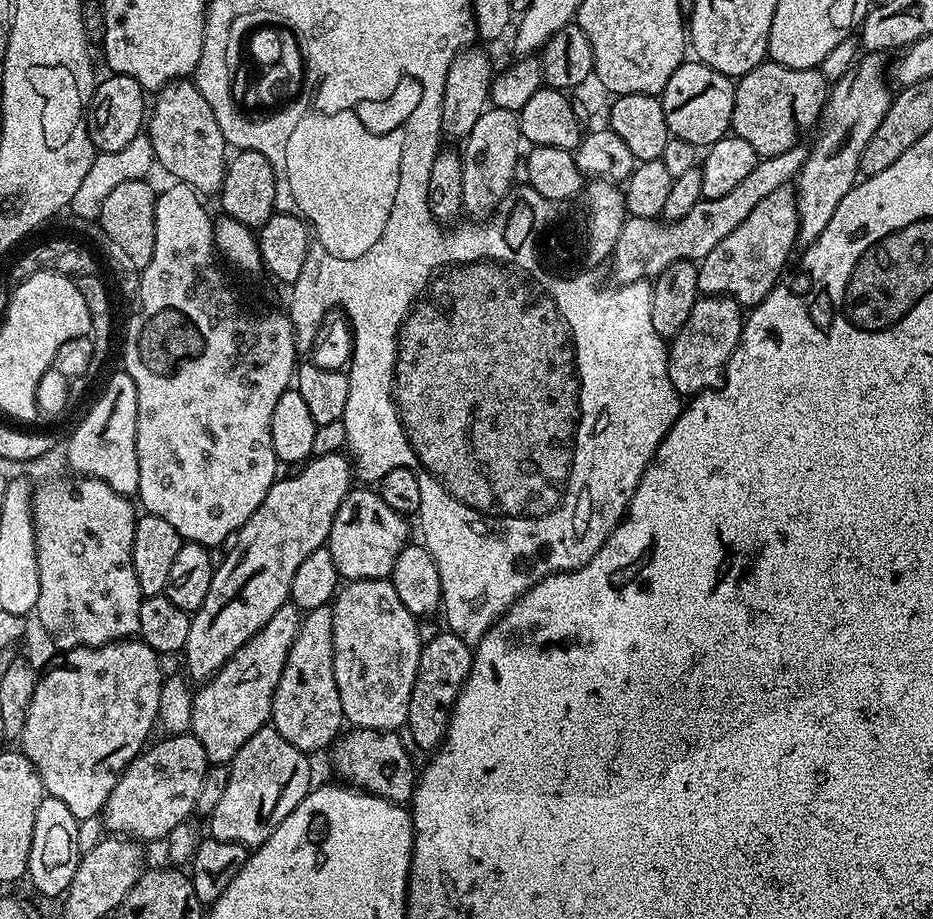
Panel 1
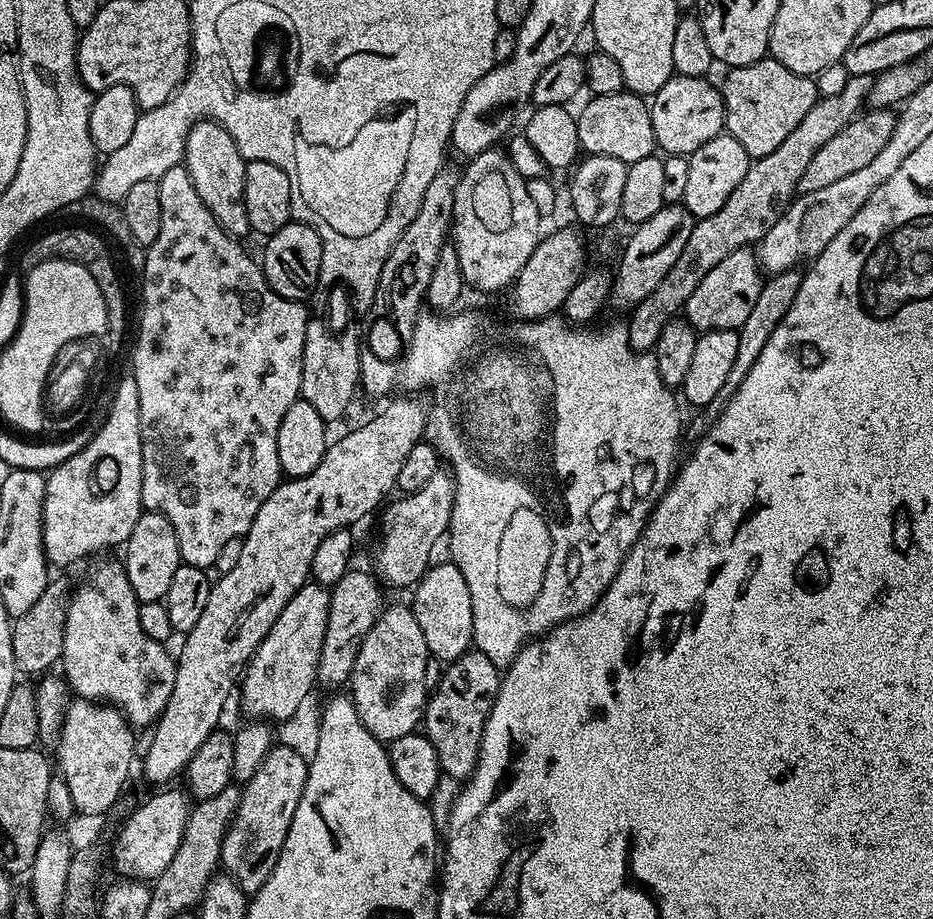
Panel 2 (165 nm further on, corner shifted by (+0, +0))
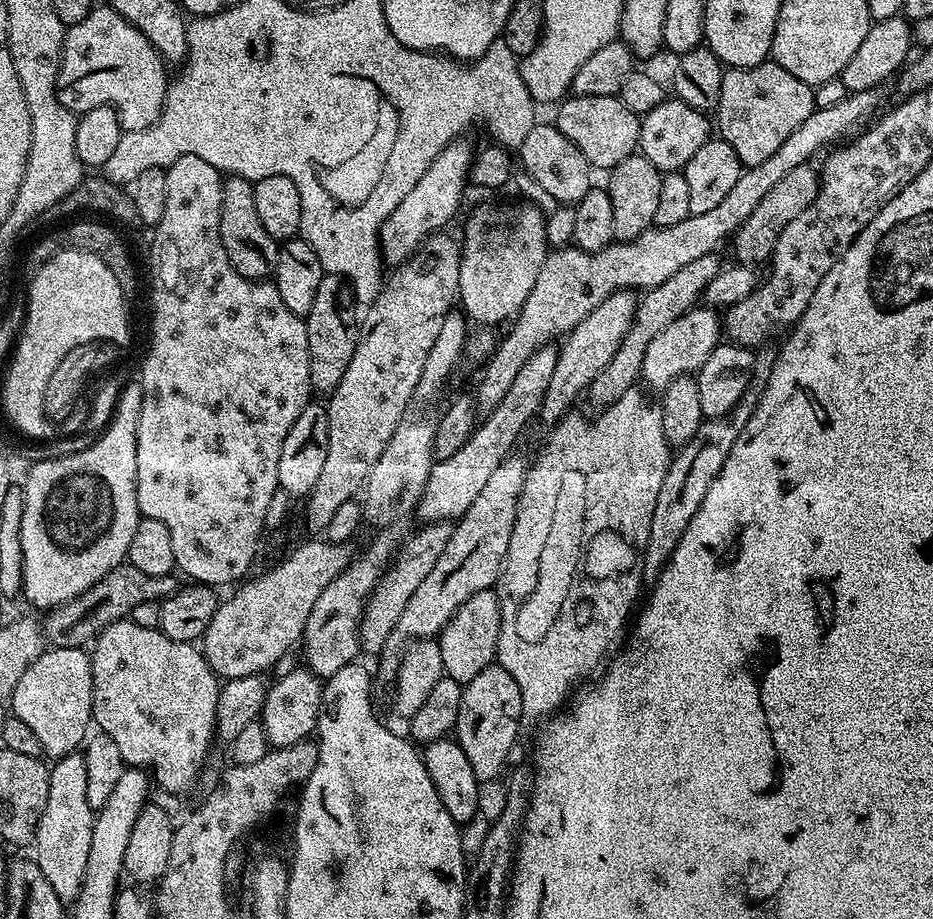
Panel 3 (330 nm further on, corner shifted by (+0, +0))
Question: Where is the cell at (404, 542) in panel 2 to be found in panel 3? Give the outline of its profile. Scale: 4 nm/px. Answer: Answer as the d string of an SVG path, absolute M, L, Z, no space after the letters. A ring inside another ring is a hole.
M877 86L861 92L849 92L842 102L826 109L817 108L810 118L806 118L806 122L802 122L802 126L798 126L798 130L794 130L794 134L790 134L790 138L786 138L786 142L782 142L782 146L778 146L778 150L774 150L774 154L770 154L770 158L766 158L766 162L758 162L758 166L753 168L744 168L738 182L734 182L734 187L726 193L726 198L722 198L718 206L706 210L706 214L692 214L678 222L678 226L647 228L634 240L613 242L597 252L587 252L575 246L557 247L549 251L542 262L542 270L538 270L534 288L511 321L512 329L508 337L497 343L496 349L483 365L484 373L474 391L477 413L485 417L493 412L498 402L506 398L506 390L510 390L518 370L526 366L526 358L530 358L530 354L537 352L543 344L553 343L557 339L555 336L567 337L572 328L578 326L578 322L582 322L582 318L586 318L594 306L598 306L598 302L615 292L647 290L658 286L666 282L670 274L678 274L682 266L690 266L690 262L698 262L698 258L713 255L724 239L725 243L735 236L742 222L754 214L758 202L762 202L769 190L785 174L790 174L794 166L809 163L813 159L811 156L822 151L827 144L840 139L843 141L867 125L881 111L879 108L884 100L884 90Z

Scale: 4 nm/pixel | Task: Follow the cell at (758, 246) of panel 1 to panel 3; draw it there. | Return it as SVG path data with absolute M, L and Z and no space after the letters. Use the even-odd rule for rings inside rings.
M697 306L690 309L682 318L674 318L658 338L653 338L646 350L640 375L643 383L648 383L655 390L662 390L679 376L691 376L699 372L702 362L710 358L716 345L722 340L722 316L711 306Z

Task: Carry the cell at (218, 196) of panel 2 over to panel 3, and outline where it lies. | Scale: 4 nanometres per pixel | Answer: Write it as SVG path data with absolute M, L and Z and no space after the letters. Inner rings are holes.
M228 176L223 181L222 202L220 203L220 237L222 246L226 246L226 258L230 258L230 266L242 274L247 280L267 281L276 271L276 254L278 242L266 234L262 221L258 218L258 210L254 206L254 184L251 180L243 180L241 176Z

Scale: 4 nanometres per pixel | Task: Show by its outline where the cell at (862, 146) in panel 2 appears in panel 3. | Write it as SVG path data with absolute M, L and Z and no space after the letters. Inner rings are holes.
M811 163L794 166L794 170L785 174L769 190L766 198L758 202L754 214L750 214L750 218L746 218L746 222L742 222L735 236L731 237L732 252L740 259L737 261L741 265L758 266L762 260L771 261L772 249L776 247L776 240L782 234L782 230L786 230L786 226L790 226L790 222L794 222L794 218L798 218L798 214L802 214L802 210L806 210L806 206L810 206L810 202L816 200L816 195L820 192L821 173L817 169L815 172L812 167Z

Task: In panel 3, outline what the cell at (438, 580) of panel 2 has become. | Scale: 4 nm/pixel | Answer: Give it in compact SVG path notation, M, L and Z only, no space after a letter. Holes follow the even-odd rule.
M492 588L474 594L474 598L466 598L462 606L456 611L454 617L438 637L442 650L442 666L445 676L454 682L465 685L470 683L474 674L482 674L494 663L498 634L500 633L500 600Z

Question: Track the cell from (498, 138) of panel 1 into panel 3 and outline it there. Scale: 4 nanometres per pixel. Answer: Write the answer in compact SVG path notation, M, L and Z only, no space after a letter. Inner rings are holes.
M484 204L473 210L460 244L457 292L459 305L471 321L492 326L488 324L506 322L520 311L550 251L545 219L545 213L532 204Z

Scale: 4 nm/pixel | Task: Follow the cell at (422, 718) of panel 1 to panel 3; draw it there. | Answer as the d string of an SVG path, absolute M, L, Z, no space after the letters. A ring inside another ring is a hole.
M492 663L482 674L474 674L470 683L463 685L454 739L462 746L462 754L466 754L477 780L487 782L503 770L516 744L516 735L522 729L523 718L522 690L518 690L518 682L514 682L499 664Z

